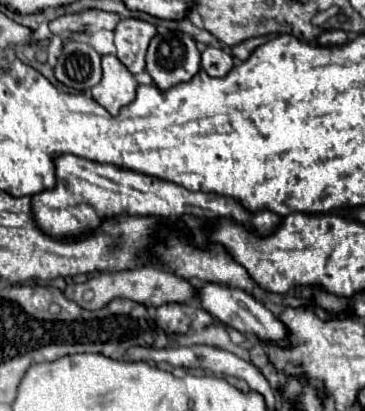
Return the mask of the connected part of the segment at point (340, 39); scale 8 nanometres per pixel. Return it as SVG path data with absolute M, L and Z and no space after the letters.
M335 30L335 32L323 32L317 42L321 46L339 46L339 44L345 44L347 42L347 34L343 30Z

